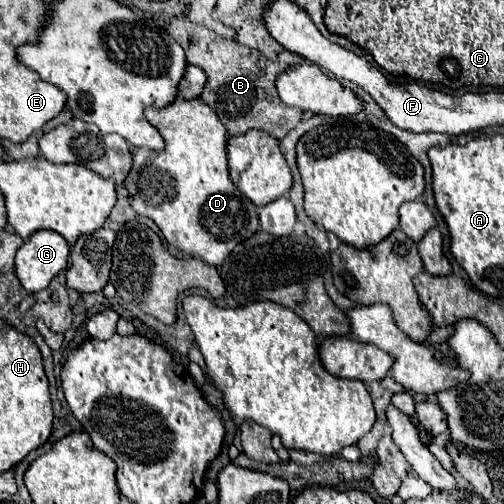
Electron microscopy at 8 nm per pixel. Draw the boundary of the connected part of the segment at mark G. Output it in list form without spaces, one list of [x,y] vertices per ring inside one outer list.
[[[37,230],[15,256],[15,274],[27,292],[39,292],[67,268],[69,246],[61,234],[51,230]]]

